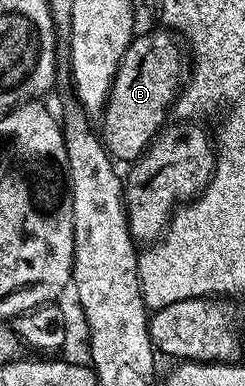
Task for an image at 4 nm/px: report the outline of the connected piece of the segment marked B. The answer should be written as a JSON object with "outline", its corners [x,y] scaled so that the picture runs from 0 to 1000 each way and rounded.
{"outline":[[[633,78],[559,88],[514,127],[404,311],[400,347],[424,389],[461,415],[494,412],[510,427],[551,422],[653,347],[678,319],[669,306],[706,285],[759,205],[759,132],[739,104],[698,78]]]}

